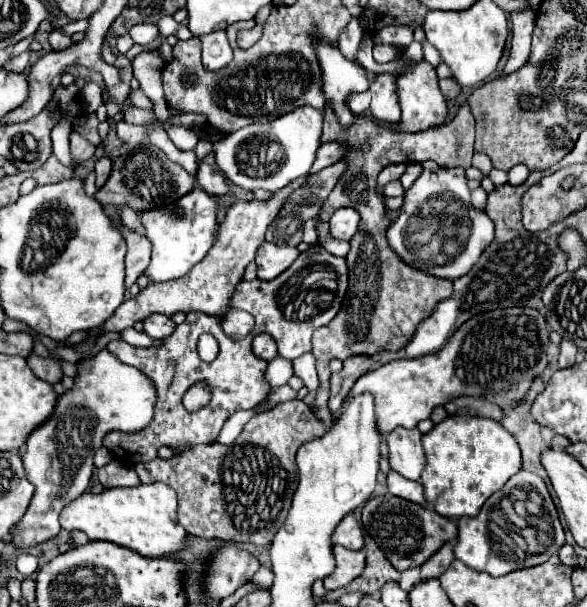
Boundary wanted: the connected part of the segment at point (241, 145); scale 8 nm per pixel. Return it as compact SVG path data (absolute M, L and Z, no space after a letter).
M297 107L271 123L253 123L229 133L225 139L213 143L213 151L219 169L233 185L239 185L247 191L267 189L275 193L291 181L309 175L315 153L321 145L321 129L323 111L313 107Z

